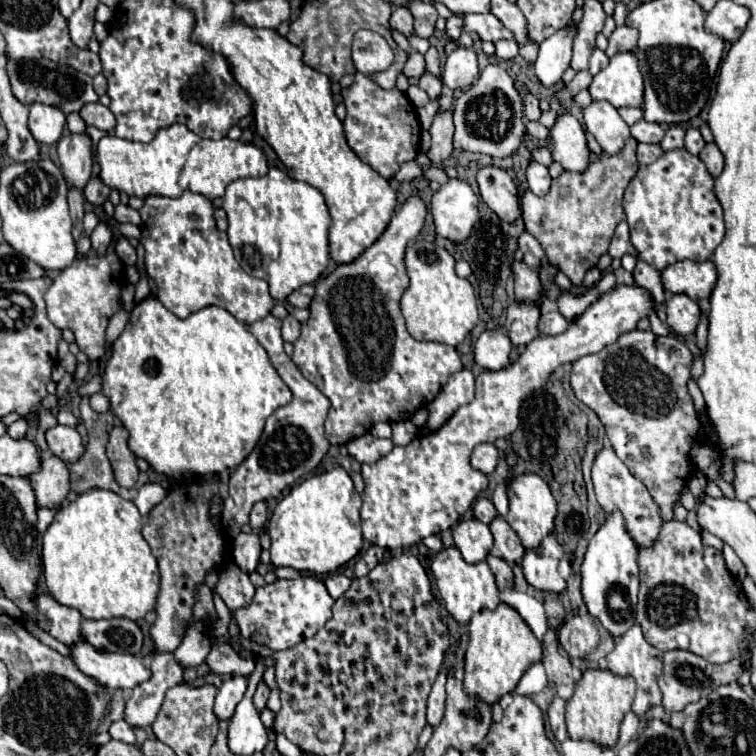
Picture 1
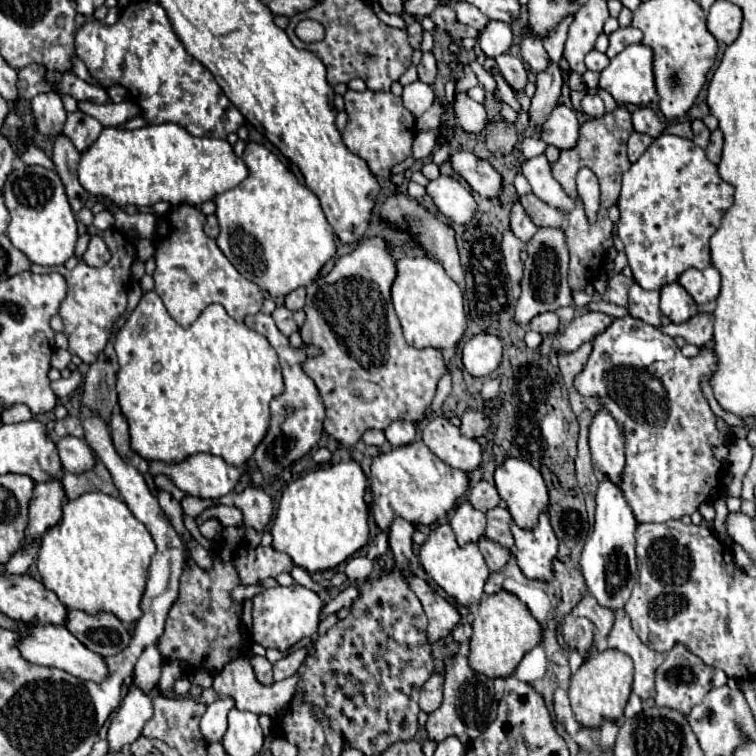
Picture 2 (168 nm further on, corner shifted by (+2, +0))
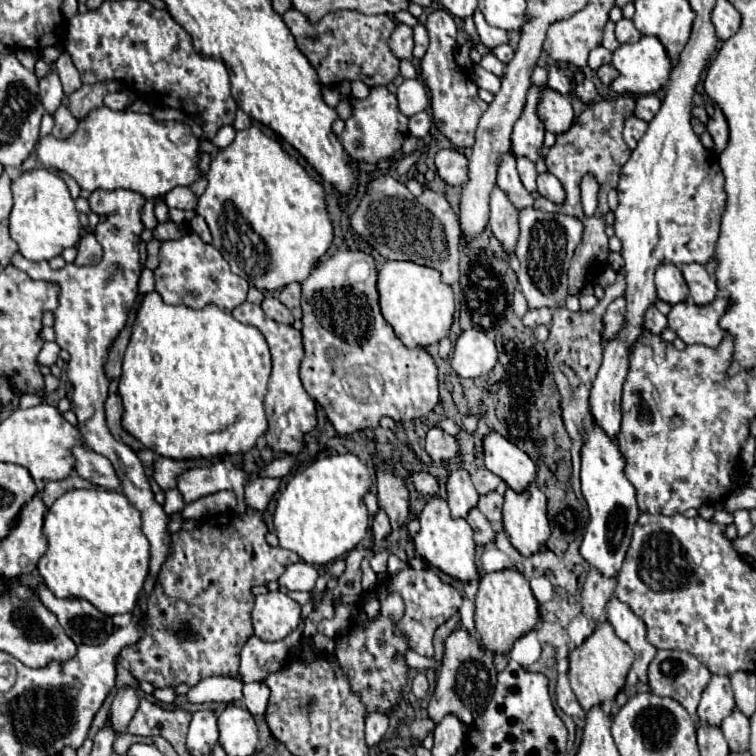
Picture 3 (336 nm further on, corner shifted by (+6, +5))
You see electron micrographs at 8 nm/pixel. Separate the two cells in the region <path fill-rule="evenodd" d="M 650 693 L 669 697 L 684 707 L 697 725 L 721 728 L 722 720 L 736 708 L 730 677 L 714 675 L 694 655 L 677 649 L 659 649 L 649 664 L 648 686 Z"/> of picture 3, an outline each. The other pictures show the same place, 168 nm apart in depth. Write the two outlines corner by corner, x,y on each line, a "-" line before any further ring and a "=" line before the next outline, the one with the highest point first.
659,649
649,664
647,689
659,697
674,699
689,712
690,717
695,719
697,706
711,676
711,671
691,653
677,649
=
712,674
696,710
697,725
721,728
722,720
736,708
730,677

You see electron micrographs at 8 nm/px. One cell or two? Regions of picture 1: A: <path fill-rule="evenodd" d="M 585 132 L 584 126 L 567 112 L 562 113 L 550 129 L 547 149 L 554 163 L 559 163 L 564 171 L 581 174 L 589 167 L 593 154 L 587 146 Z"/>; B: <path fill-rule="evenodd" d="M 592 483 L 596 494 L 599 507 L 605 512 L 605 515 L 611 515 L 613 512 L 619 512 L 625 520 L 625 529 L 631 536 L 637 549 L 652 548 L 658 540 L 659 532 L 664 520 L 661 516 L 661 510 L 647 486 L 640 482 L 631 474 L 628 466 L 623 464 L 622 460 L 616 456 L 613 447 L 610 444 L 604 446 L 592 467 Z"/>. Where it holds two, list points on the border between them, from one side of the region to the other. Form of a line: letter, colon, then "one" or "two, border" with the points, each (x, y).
A: one
B: one

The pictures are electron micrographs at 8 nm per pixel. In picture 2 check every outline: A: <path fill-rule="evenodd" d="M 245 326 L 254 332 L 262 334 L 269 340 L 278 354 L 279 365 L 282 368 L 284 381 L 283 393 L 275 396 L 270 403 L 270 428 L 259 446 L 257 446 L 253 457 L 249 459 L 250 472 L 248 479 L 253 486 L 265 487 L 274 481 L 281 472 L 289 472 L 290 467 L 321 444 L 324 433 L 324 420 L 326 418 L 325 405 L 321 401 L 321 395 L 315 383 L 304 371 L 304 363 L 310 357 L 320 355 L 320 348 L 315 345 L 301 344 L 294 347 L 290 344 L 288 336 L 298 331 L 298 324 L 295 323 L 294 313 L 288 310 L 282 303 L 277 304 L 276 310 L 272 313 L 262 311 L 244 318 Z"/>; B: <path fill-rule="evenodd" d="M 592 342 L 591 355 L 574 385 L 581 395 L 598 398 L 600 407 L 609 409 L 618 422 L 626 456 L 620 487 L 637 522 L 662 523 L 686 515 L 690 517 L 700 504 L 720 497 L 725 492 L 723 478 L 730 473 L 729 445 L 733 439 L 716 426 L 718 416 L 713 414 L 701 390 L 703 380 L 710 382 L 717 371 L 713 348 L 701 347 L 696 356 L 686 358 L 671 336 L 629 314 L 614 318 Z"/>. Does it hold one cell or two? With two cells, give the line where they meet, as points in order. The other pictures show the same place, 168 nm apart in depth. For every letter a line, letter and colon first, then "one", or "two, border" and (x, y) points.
A: two, border (270, 313), (269, 315), (275, 325), (287, 336)
B: one

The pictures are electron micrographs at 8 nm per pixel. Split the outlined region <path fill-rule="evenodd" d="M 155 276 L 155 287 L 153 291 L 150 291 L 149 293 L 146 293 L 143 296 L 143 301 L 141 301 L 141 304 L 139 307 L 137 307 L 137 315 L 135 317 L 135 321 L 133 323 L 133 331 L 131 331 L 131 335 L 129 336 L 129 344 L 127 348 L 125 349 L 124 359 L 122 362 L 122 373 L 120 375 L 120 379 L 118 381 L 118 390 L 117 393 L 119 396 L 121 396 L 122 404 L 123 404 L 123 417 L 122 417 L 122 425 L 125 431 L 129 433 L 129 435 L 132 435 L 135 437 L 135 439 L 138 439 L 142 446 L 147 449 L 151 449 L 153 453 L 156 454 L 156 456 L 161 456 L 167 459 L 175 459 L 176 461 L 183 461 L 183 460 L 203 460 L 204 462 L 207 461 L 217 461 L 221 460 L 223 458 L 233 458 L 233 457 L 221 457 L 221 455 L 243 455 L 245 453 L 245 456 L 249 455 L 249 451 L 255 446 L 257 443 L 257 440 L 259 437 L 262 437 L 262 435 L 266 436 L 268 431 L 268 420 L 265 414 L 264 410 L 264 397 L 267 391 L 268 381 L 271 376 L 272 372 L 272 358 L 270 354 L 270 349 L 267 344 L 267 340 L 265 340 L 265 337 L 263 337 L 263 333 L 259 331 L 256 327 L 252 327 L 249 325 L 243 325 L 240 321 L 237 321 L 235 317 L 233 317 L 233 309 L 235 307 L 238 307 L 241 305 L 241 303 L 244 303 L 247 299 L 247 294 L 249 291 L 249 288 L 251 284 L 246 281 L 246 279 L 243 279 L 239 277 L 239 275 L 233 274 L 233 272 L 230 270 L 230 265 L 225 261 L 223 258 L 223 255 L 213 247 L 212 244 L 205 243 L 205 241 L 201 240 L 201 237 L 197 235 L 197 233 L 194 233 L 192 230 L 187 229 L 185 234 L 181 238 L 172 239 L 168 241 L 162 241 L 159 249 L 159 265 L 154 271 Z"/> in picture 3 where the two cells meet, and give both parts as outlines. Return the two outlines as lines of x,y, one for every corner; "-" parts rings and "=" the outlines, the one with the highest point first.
187,229
181,238
161,242
159,265
154,276
154,290
161,295
165,303
185,305
195,310
213,304
227,313
232,313
235,307
246,301
251,286
246,279
233,274
229,263
212,244
202,241
201,237
190,229
=
155,290
150,291
149,293
146,293
143,296
143,301
141,301
141,304
139,307
137,307
137,309
138,309
137,315
133,323
133,331
131,331
131,335
129,336
129,344
125,349
124,359
122,362
122,373
118,381
118,390
117,390
118,395
121,396
123,409
124,409
123,417
122,417
122,425
125,431
127,431
129,435
135,437
135,439
138,439
138,441
140,441
140,443
144,448
151,449
151,451
153,451
153,453
155,453
156,456
161,456
167,459
175,459
176,461
201,459
204,462
207,462
207,461
217,461
223,458
233,458
233,457
221,457
221,455
243,455
243,453
245,453
245,456
249,455
248,452
255,446
259,437
262,437
262,435
266,436
268,431
268,420
264,410
264,397
267,391
268,381
270,379
272,372
272,358
271,358
269,346
267,344
267,340
265,340
265,337
263,337
263,333
261,333
261,331
259,331
259,329
257,329
256,327
243,325
243,323
237,321
237,319
233,317
232,313
227,313
222,309
219,309
217,305
207,304
206,307
203,307
203,309
198,309
198,310
195,310
190,307
185,307
185,305
171,305
165,303
165,301
163,301
163,299
161,298
161,295
159,295
159,293
157,293
157,291

